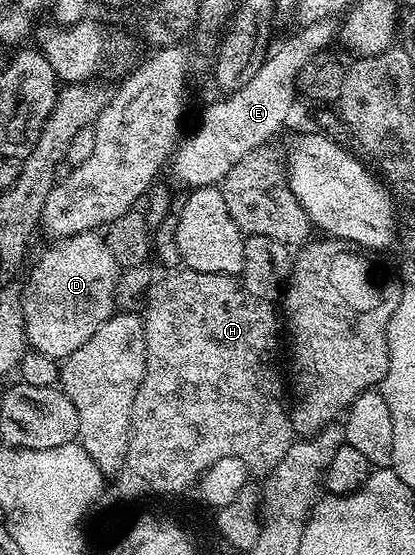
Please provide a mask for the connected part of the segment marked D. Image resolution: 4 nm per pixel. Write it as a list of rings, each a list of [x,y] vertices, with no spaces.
[[[90,232],[87,234],[76,234],[70,238],[63,238],[52,243],[50,250],[45,250],[41,254],[41,259],[33,266],[33,271],[29,274],[29,279],[23,282],[22,306],[23,316],[26,324],[26,340],[28,345],[32,347],[36,353],[46,354],[54,360],[64,360],[67,356],[71,356],[71,352],[75,352],[75,348],[79,348],[79,344],[87,344],[87,340],[91,340],[91,336],[95,336],[95,332],[115,313],[113,306],[113,297],[119,294],[119,267],[115,256],[111,256],[111,248],[107,248],[104,237],[100,233]]]

